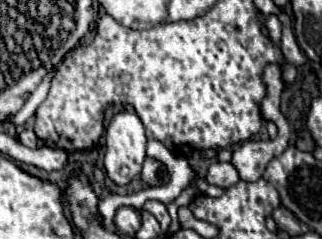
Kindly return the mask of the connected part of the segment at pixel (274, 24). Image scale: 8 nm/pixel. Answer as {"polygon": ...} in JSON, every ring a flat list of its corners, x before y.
{"polygon":[[268,16,266,26,268,26,268,30,270,30,270,38,272,38,272,42,280,44,280,36,282,36,282,24,280,24,280,20,278,20,276,16]]}

